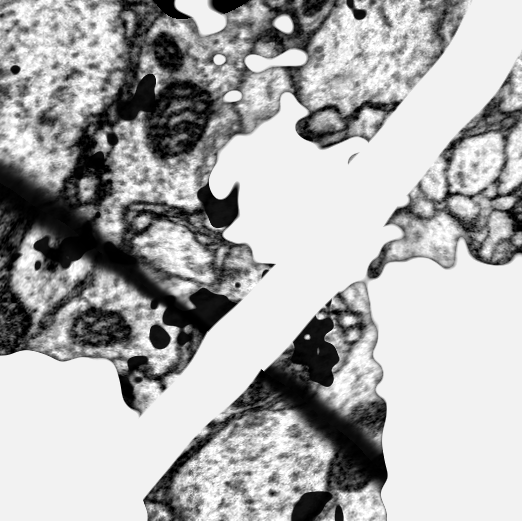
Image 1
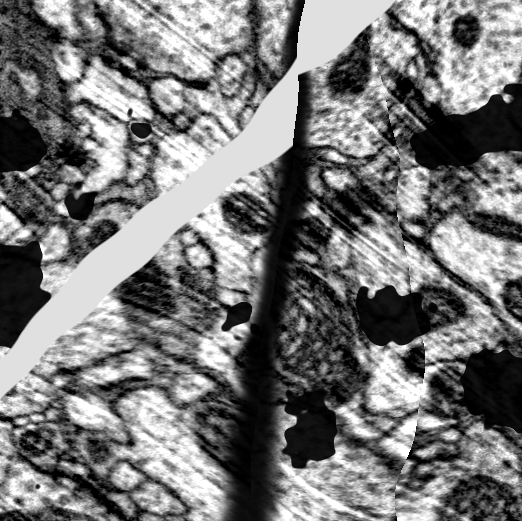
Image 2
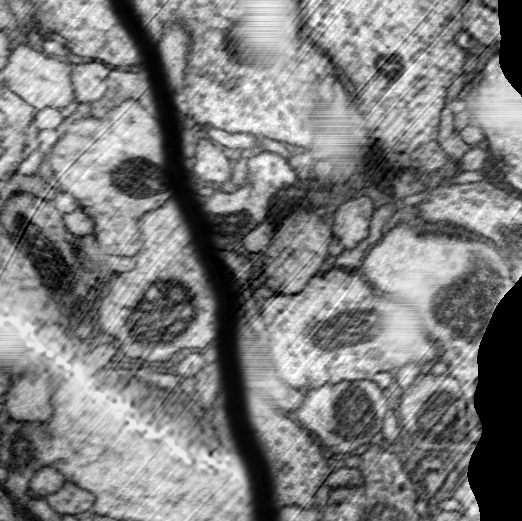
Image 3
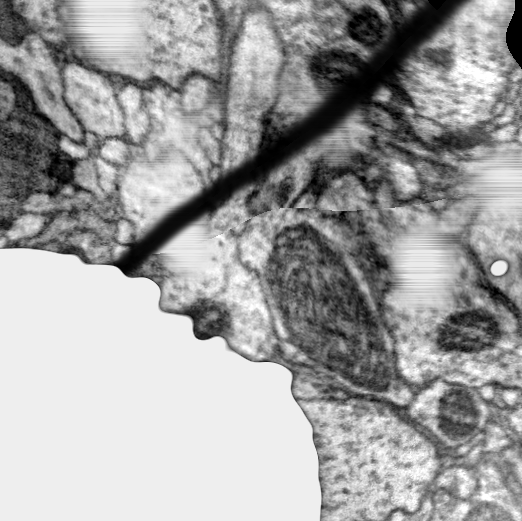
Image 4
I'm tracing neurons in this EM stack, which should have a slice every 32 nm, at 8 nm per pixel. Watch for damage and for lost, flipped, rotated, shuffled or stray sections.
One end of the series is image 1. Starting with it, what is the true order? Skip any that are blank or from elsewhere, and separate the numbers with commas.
1, 4, 3, 2

